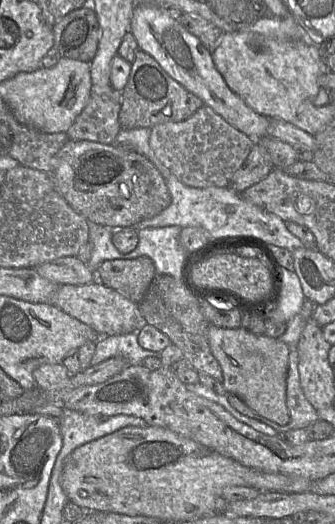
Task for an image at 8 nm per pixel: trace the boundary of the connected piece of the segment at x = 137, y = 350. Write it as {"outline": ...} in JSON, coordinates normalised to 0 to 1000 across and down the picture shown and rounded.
{"outline":[[[409,634],[364,639],[301,641],[287,653],[272,698],[310,691],[334,681],[367,681],[382,697],[424,695],[439,681],[466,681],[460,670],[445,670],[412,655]]]}

